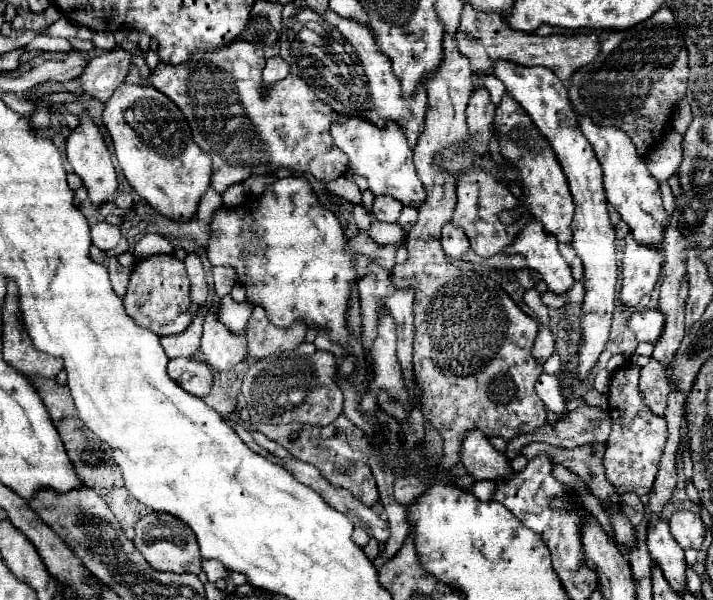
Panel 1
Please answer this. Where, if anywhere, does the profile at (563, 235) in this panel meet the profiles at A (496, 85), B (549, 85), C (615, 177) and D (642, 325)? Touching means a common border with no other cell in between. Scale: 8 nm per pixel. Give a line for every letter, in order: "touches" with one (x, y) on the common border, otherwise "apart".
A: touches (501, 100)
B: touches (555, 157)
C: apart
D: apart

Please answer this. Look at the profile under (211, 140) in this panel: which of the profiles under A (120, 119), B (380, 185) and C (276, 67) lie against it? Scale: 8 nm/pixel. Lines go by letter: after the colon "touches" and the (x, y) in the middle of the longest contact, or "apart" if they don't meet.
A: touches (189, 129)
B: touches (336, 145)
C: touches (270, 85)

